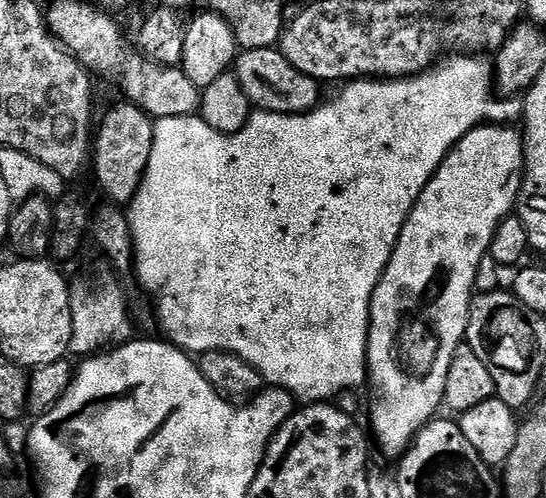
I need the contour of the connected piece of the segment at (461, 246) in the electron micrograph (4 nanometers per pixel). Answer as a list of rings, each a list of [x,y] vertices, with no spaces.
[[[484,124],[475,130],[469,131],[464,138],[457,143],[445,156],[443,163],[437,168],[437,172],[429,180],[429,184],[421,192],[421,196],[415,202],[411,214],[405,220],[401,236],[397,240],[395,250],[391,254],[389,264],[377,284],[377,288],[371,297],[371,327],[367,333],[367,373],[370,385],[375,385],[375,403],[371,406],[371,426],[375,429],[375,438],[379,446],[392,460],[398,459],[411,445],[411,439],[419,433],[420,428],[436,417],[438,406],[444,405],[443,393],[449,376],[449,364],[453,364],[453,356],[459,346],[464,345],[467,336],[467,321],[471,315],[471,303],[475,290],[474,276],[481,258],[489,253],[491,241],[502,224],[516,209],[519,201],[519,189],[523,183],[523,135],[511,124]]]

